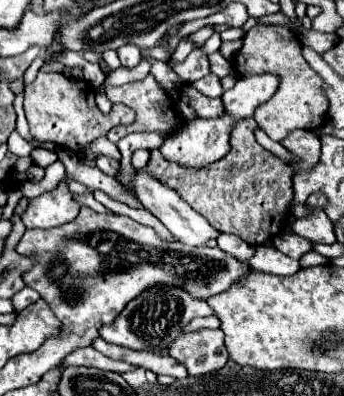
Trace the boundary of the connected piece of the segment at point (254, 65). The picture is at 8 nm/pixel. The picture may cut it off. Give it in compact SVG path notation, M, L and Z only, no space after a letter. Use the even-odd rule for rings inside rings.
M256 25L244 37L244 47L236 57L234 67L242 78L256 73L276 73L280 77L280 87L272 99L260 105L254 113L256 123L274 139L282 141L294 129L316 131L326 123L328 97L324 97L322 77L308 65L302 57L302 45L294 31L286 25Z

